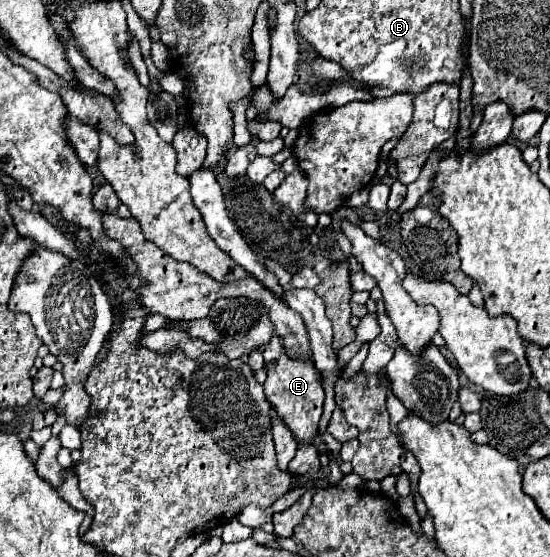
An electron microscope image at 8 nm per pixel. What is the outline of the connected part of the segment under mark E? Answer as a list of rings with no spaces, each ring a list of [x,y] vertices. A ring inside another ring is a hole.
[[[273,336],[269,344],[261,348],[261,354],[265,358],[265,370],[267,370],[267,382],[263,384],[265,396],[271,402],[271,406],[277,408],[279,416],[285,420],[289,430],[295,434],[299,442],[311,442],[317,434],[317,424],[323,412],[323,400],[325,392],[321,386],[321,374],[317,372],[315,364],[305,360],[295,360],[287,354],[283,340],[279,336]]]

